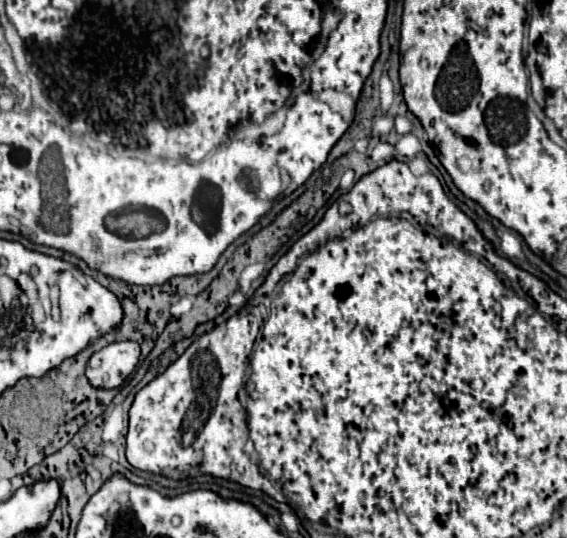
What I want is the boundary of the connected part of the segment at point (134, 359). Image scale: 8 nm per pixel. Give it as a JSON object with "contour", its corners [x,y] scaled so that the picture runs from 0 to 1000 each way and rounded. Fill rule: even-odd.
{"contour":[[[201,636],[166,654],[152,680],[152,703],[166,721],[212,721],[247,673],[247,643],[240,636]]]}

